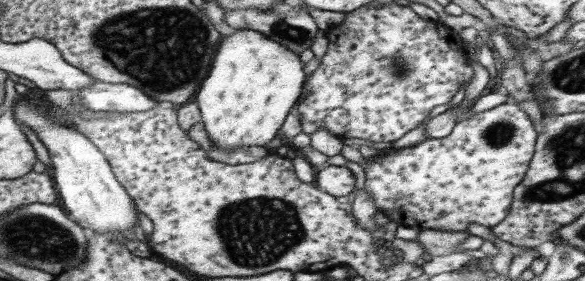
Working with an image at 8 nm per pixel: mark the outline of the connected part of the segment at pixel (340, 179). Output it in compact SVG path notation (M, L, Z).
M326 165L315 172L313 183L333 197L346 197L355 187L354 176L345 166Z

